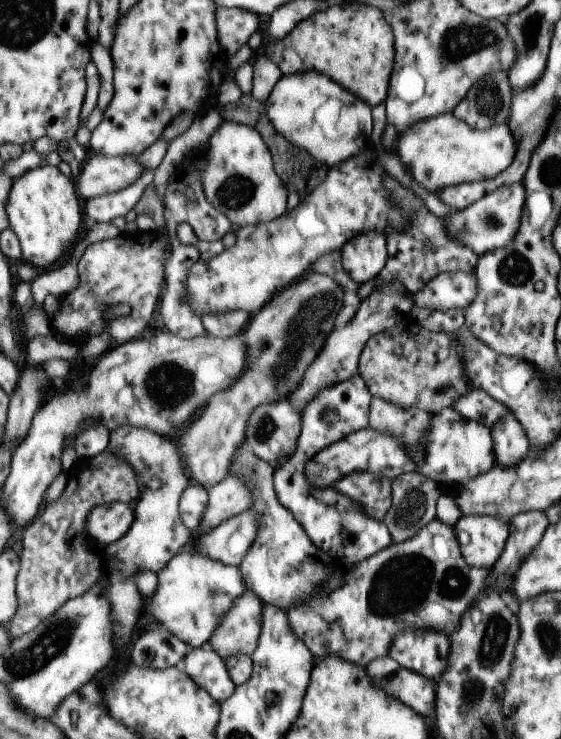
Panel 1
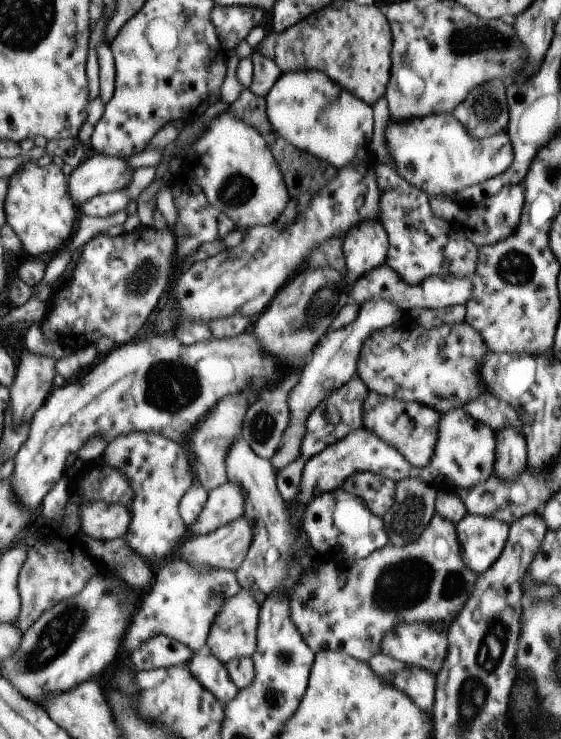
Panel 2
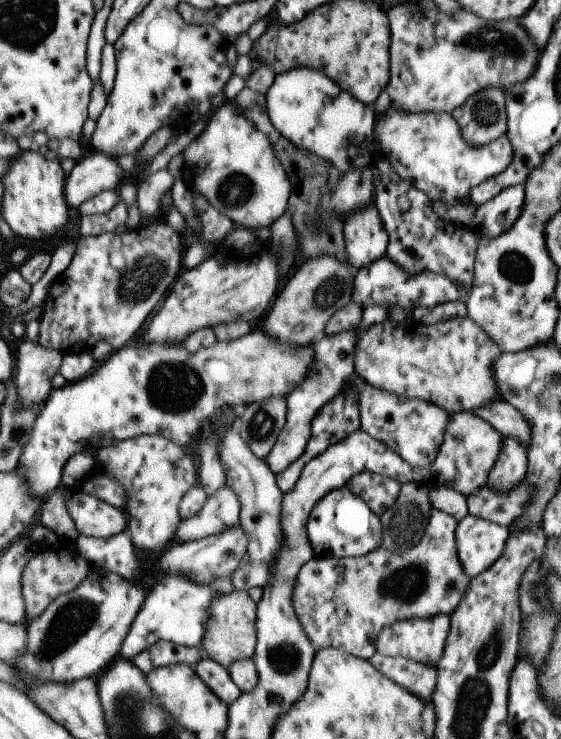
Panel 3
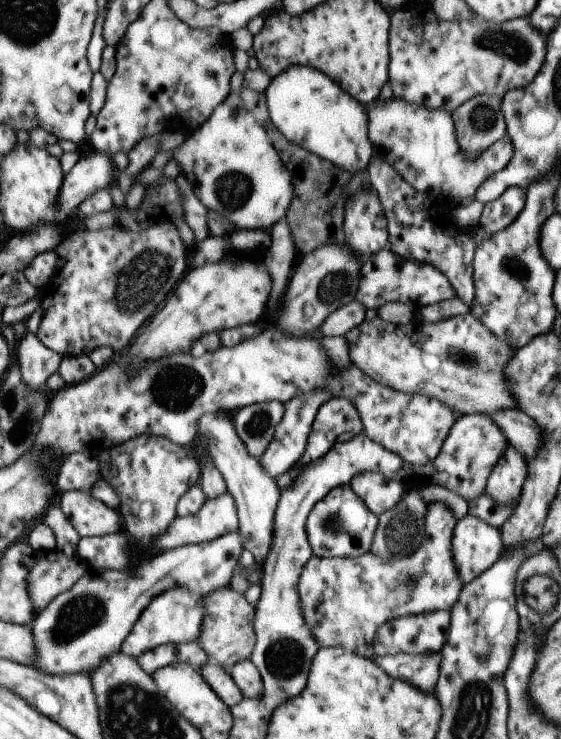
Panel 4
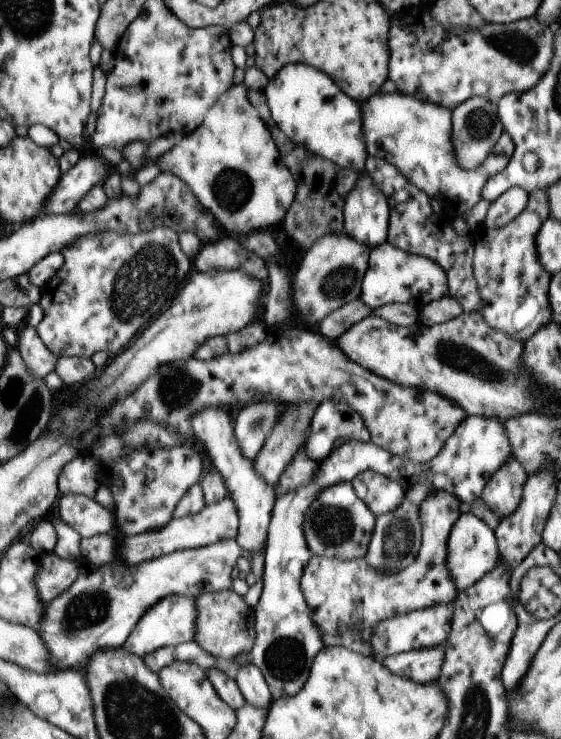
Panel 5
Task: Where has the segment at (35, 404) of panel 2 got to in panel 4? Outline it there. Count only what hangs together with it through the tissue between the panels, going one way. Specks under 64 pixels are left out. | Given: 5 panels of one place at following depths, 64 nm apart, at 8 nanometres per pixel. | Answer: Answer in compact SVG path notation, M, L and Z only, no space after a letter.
M25 331L18 340L16 363L22 381L33 390L47 392L45 381L58 369L62 357L43 346L33 333Z

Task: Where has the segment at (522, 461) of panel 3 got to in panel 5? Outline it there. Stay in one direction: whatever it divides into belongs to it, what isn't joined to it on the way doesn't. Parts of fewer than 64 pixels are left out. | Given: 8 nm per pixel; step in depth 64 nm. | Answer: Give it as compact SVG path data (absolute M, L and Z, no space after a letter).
M512 454L485 483L479 499L501 517L508 517L519 504L524 482L528 479Z

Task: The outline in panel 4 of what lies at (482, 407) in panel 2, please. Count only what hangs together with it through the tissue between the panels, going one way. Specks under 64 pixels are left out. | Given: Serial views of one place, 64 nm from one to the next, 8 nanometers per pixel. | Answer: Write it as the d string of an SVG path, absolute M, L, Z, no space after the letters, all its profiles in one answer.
M505 409L487 415L499 428L509 445L527 461L530 461L542 446L540 428L536 420L526 412Z

